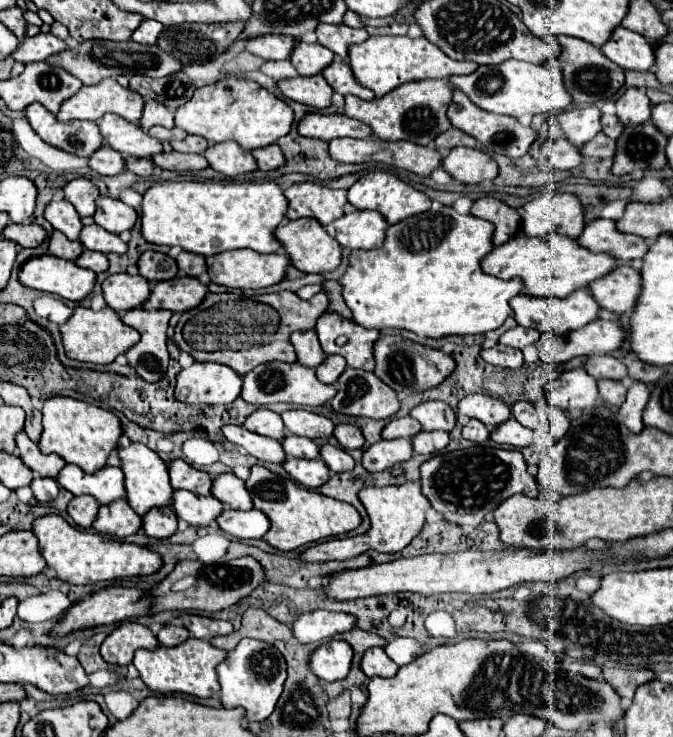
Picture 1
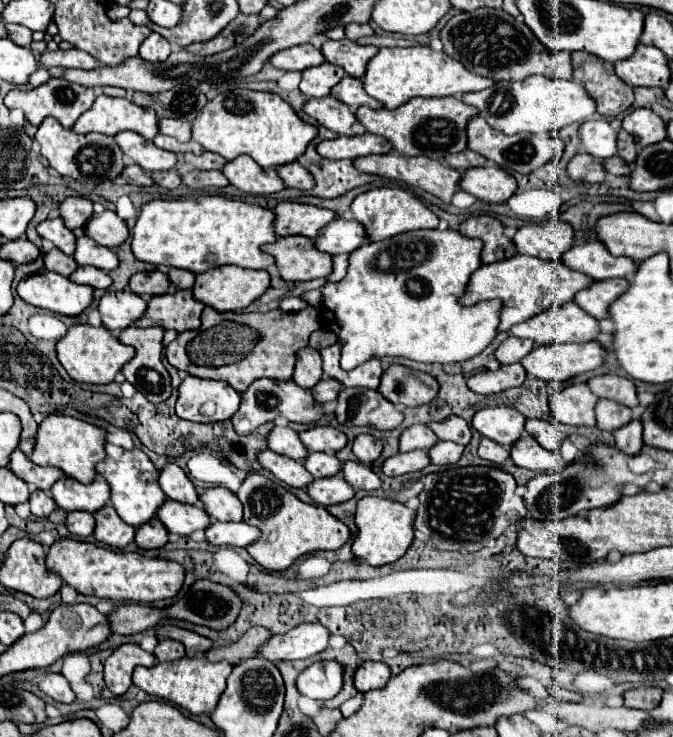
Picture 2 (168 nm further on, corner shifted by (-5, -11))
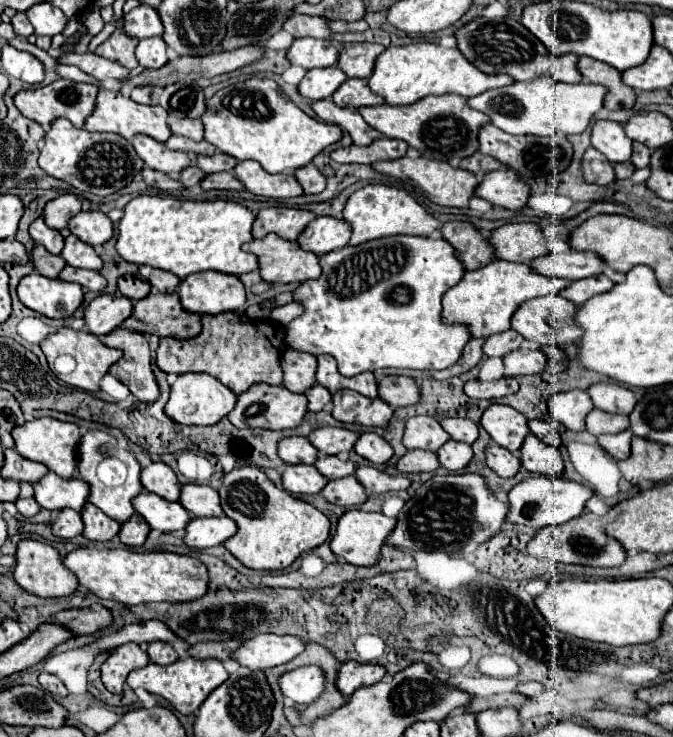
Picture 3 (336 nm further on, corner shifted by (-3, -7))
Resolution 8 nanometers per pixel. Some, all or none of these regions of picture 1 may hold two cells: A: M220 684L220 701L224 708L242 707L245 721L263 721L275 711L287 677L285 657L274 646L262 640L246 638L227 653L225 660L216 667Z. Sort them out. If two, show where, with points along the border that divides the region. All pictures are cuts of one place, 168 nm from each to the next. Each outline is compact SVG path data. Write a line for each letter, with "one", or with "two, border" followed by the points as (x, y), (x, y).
A: one

